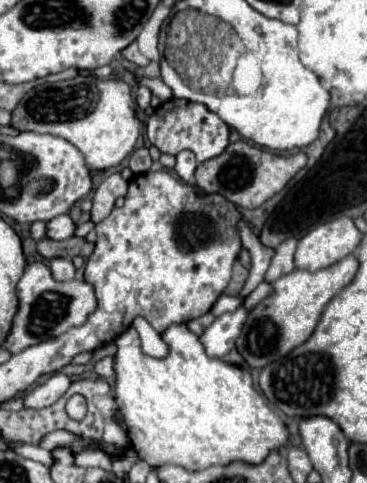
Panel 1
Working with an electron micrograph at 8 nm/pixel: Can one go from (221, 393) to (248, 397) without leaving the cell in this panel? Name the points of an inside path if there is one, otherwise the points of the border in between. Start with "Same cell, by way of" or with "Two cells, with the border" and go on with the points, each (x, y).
Same cell, by way of (241, 400)

